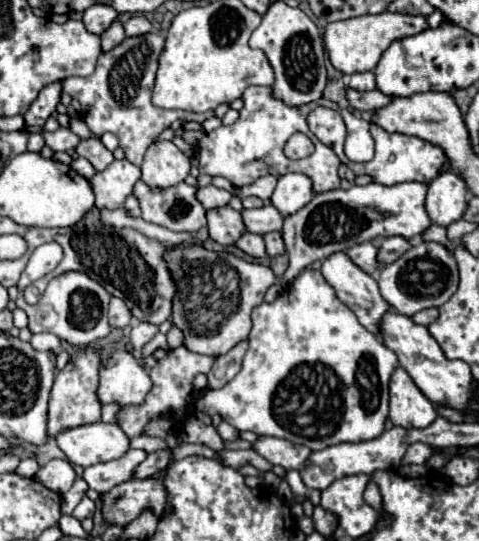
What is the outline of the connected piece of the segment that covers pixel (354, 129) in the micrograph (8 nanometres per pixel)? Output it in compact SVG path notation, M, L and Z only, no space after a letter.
M319 99L317 105L335 109L341 113L345 125L347 125L347 141L345 141L345 155L349 161L371 161L373 159L373 137L369 133L369 121L357 119L351 111L341 109L333 101Z

